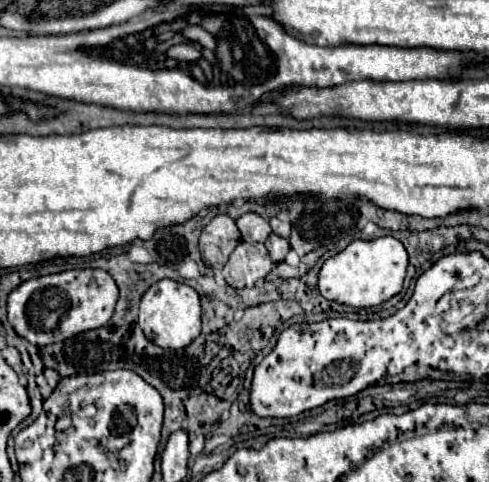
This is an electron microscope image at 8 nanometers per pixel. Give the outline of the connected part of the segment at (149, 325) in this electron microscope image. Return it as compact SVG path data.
M164 278L148 288L140 300L138 326L144 330L146 338L160 348L178 350L188 346L200 334L200 296L188 284Z

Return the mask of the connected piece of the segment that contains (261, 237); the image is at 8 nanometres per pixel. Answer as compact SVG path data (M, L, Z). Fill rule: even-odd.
M244 214L236 220L236 226L242 234L244 242L266 242L266 238L272 234L272 228L268 220L264 220L258 214Z

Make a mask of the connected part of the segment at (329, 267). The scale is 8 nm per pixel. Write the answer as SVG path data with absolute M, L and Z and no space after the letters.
M382 236L376 240L354 240L340 254L324 262L318 278L318 290L328 300L354 308L370 308L390 300L402 290L406 268L408 252L400 240L392 236Z

